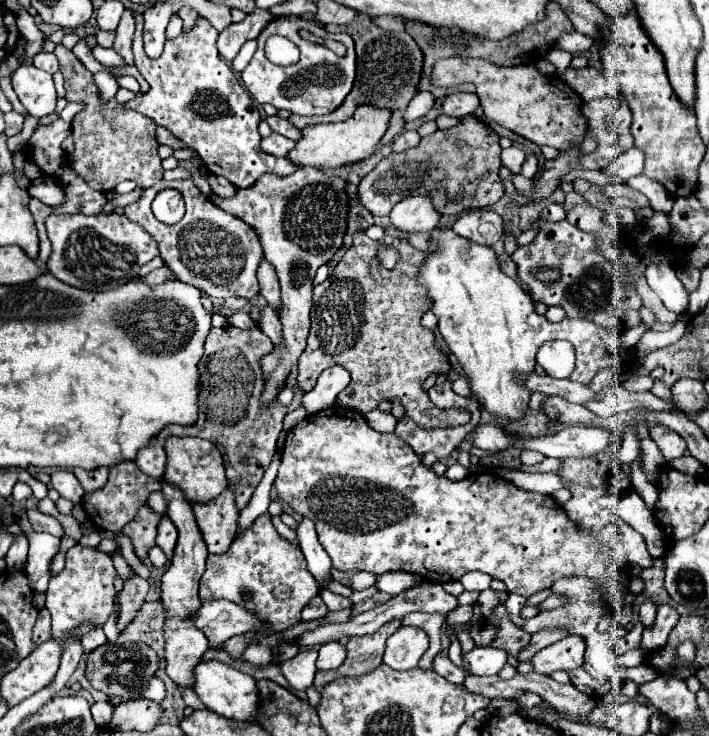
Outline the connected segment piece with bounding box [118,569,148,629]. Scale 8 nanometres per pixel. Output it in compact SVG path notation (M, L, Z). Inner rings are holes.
M132 569L132 575L124 581L124 589L120 593L120 621L118 621L118 629L124 629L124 625L134 619L138 607L146 599L146 593L148 593L148 581L138 577L138 573Z

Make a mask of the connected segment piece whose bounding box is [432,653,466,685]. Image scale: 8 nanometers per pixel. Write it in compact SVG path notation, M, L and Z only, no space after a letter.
M438 653L438 655L434 657L432 669L434 669L438 675L442 675L444 679L448 679L450 683L454 683L454 685L462 685L464 677L466 677L466 673L464 673L462 669L458 669L456 665L452 665L452 661L450 661L444 653Z

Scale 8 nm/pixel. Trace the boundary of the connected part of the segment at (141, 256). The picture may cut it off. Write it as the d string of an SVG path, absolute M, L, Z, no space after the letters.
M118 213L50 215L46 219L46 229L52 241L52 255L46 269L60 281L86 291L108 291L124 285L130 279L138 279L140 267L158 255L152 237L146 235L142 227Z

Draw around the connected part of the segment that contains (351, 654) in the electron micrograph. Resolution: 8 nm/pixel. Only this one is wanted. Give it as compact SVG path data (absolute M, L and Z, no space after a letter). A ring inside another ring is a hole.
M394 619L386 623L380 631L374 635L362 635L362 637L352 637L346 645L346 659L338 669L332 671L316 671L314 677L314 687L320 691L326 683L344 677L344 675L366 675L374 671L382 663L384 655L384 643L386 639L400 627L400 619Z

